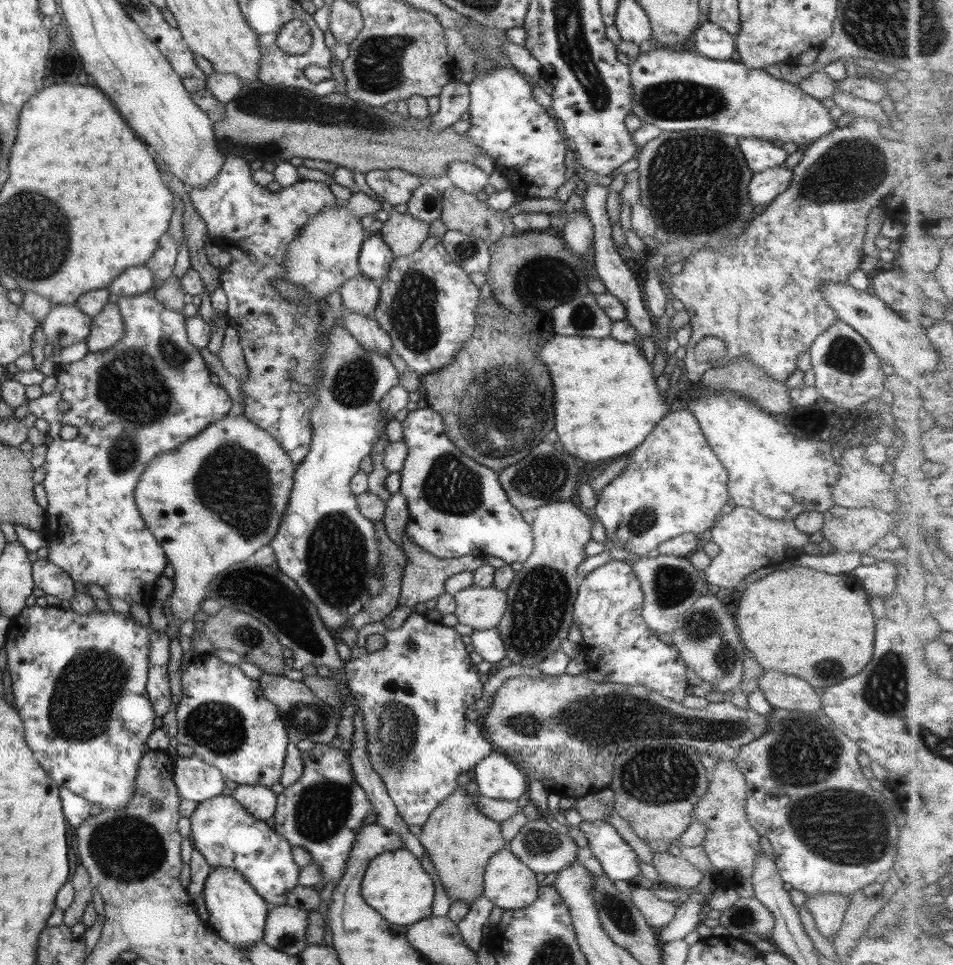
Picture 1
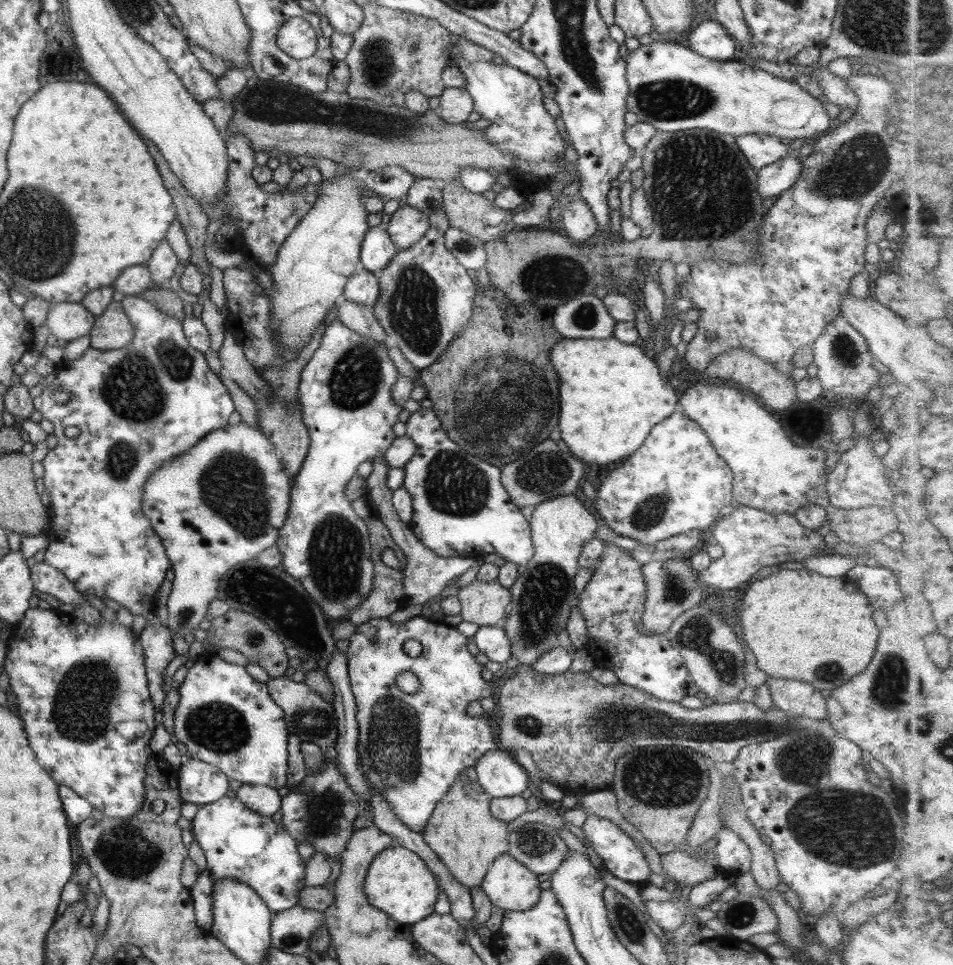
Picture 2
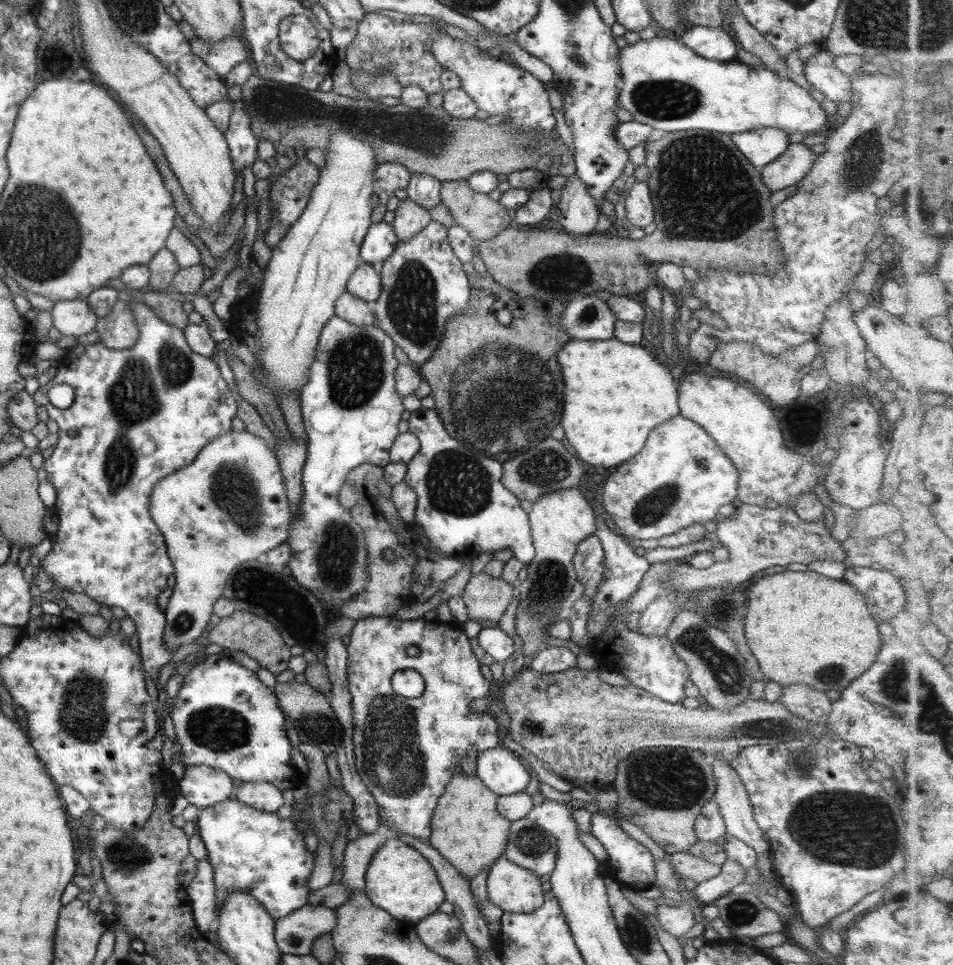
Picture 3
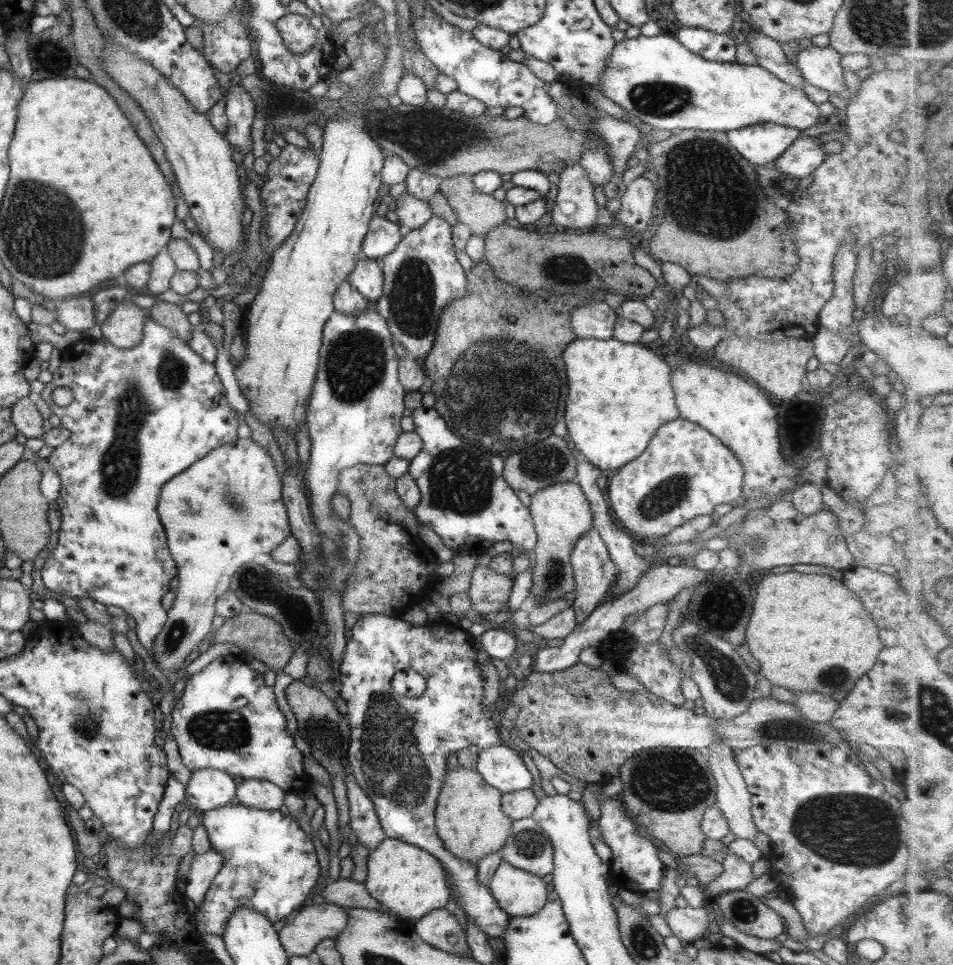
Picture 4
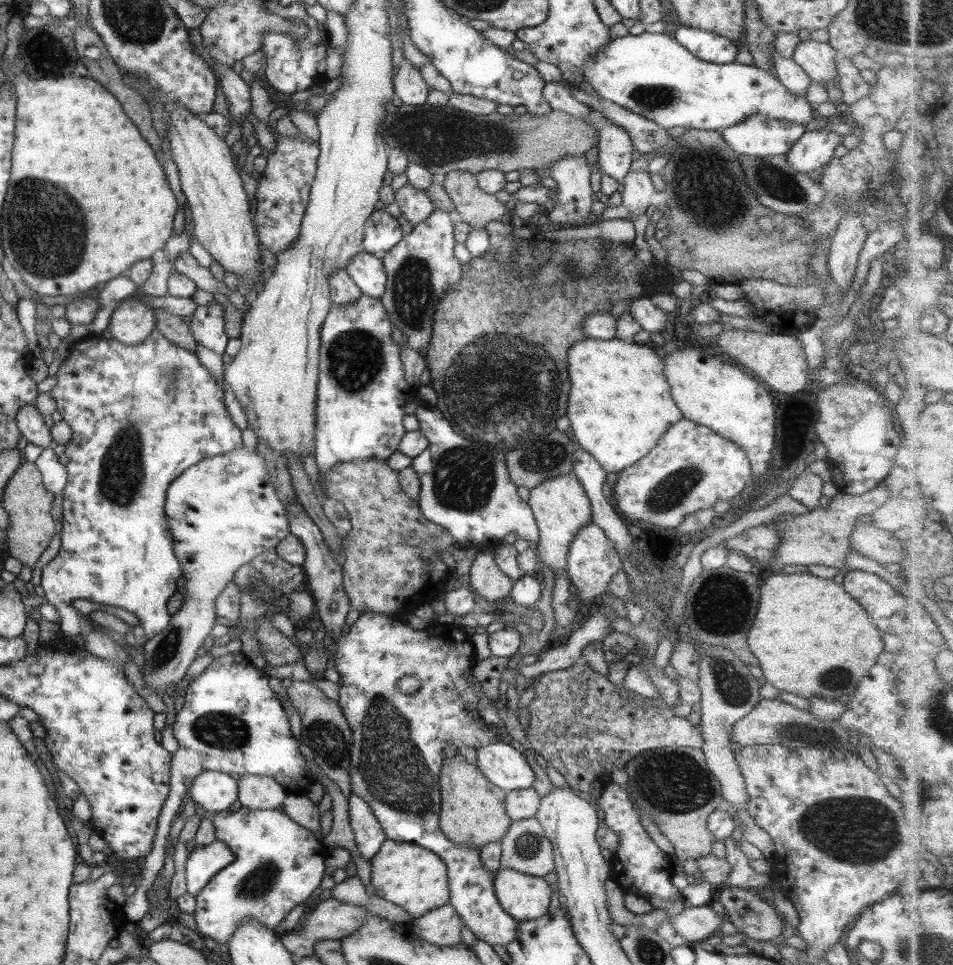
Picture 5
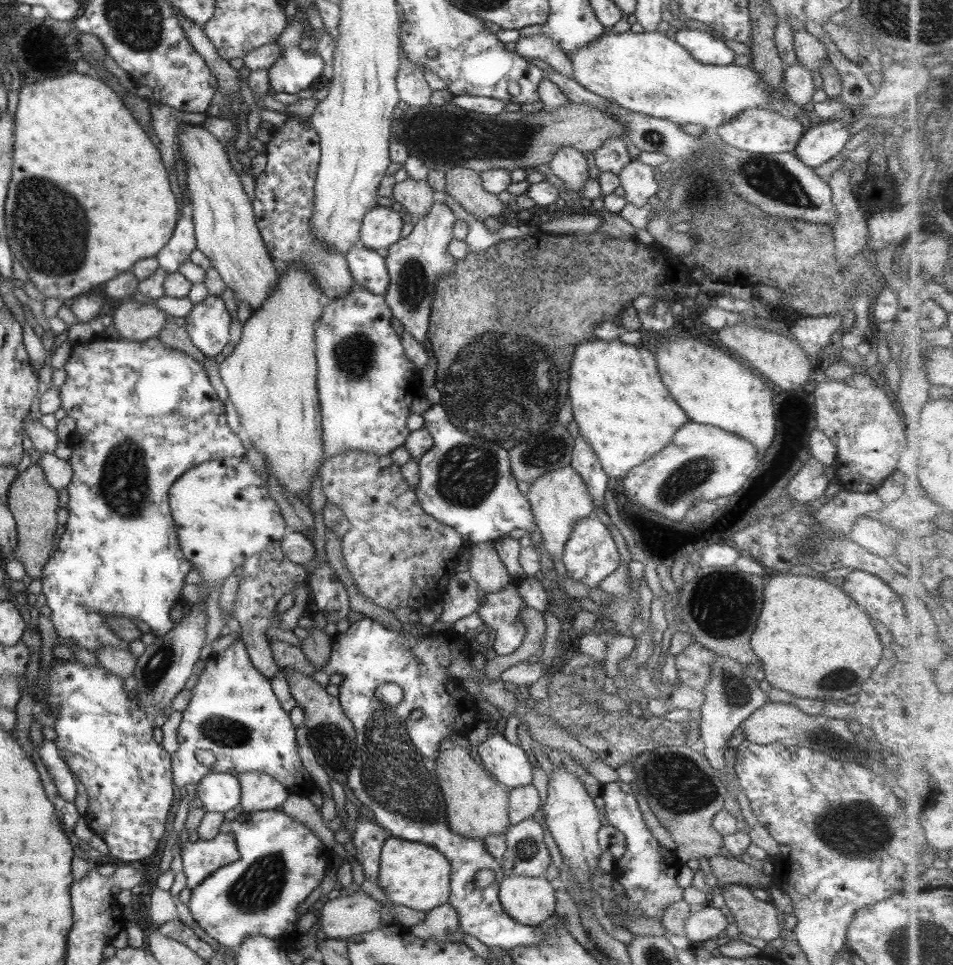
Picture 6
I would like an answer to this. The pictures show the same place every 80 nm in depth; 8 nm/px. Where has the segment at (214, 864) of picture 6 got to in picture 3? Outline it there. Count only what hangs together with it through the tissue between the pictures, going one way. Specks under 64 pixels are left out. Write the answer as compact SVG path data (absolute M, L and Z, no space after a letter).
M204 858L195 867L195 876L185 888L191 903L192 919L200 933L214 928L216 920L216 888L213 882L213 869Z

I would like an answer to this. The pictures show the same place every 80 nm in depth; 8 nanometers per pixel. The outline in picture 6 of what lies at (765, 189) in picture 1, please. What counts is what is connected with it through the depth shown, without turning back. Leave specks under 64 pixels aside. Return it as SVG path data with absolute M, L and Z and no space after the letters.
M829 119L828 121L822 121L819 125L811 125L795 146L793 151L794 156L797 157L801 164L812 169L821 166L821 164L825 164L825 162L831 160L843 150L847 140L851 137L851 133L847 131L847 126L849 124L851 124L851 122L847 123L847 121L843 119Z

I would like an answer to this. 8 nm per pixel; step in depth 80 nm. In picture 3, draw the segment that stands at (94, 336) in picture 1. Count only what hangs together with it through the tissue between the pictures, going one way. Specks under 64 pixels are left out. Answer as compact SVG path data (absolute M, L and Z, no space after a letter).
M115 301L105 316L98 317L94 326L97 340L105 348L131 348L138 337L131 309L126 301Z

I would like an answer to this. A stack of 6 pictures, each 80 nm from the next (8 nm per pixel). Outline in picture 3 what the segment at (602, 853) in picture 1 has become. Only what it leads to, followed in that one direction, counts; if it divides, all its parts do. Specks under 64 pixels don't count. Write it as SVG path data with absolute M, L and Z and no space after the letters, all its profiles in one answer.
M591 812L588 829L589 834L603 846L603 850L607 854L605 860L607 862L607 868L609 868L611 876L615 878L615 881L619 885L635 893L640 890L647 890L647 888L654 885L654 860L651 857L651 853L647 851L645 846L626 835L614 818Z

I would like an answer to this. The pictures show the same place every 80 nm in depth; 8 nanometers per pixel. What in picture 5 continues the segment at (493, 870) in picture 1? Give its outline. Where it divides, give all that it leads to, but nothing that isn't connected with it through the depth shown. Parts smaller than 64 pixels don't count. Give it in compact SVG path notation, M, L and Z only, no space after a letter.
M505 868L497 871L492 887L503 912L516 921L539 918L546 911L552 893L541 877L519 874Z

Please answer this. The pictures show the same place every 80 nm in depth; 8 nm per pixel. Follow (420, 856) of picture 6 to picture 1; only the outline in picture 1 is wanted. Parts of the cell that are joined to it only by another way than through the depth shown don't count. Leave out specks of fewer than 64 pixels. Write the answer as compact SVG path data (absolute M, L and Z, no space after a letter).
M407 849L382 852L368 860L366 867L360 881L361 898L389 924L406 927L431 915L433 882L423 871L416 856Z

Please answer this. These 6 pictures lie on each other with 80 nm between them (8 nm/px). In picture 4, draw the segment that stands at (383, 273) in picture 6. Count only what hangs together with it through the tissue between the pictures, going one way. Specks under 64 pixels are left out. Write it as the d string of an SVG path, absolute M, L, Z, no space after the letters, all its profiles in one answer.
M359 252L359 261L347 275L346 281L368 301L376 301L382 293L382 272L375 260L363 257Z

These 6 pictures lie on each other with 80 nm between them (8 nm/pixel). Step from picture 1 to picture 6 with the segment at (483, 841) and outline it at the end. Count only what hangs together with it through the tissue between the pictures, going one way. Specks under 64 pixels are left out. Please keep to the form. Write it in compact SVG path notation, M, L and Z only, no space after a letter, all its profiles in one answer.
M467 748L438 749L435 774L444 798L447 828L465 838L482 840L486 836L504 834L508 821L508 793L496 783L482 766L470 757Z

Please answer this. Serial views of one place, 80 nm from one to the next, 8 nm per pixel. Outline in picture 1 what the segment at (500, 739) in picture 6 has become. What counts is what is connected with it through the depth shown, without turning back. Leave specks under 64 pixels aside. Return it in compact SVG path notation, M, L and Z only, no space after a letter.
M492 751L484 756L472 768L474 779L470 785L481 796L499 800L517 800L521 794L525 793L527 785L526 773L515 763L512 763L505 755Z

